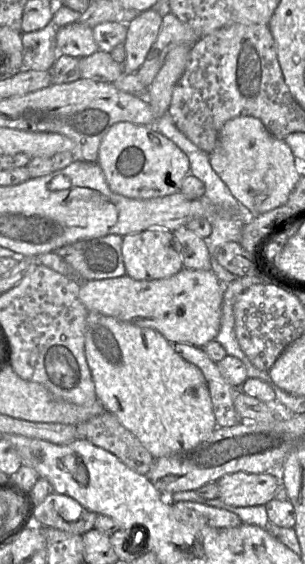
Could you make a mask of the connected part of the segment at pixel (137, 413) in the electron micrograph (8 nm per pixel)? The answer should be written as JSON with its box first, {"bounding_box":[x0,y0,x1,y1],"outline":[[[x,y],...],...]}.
{"bounding_box":[84,312,218,459],"outline":[[[88,312],[84,349],[96,396],[105,411],[113,413],[155,459],[193,449],[218,427],[205,377],[196,365],[176,353],[173,345],[155,329]]]}

